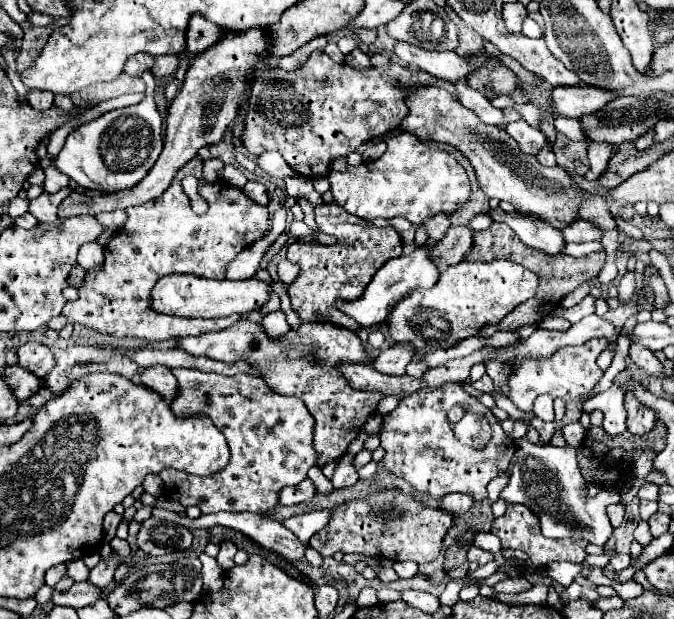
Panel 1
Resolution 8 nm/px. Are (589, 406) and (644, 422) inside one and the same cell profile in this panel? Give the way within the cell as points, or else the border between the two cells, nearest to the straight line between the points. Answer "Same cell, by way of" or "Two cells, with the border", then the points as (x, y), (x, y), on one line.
Two cells, with the border (627, 392), (624, 401), (624, 407), (627, 411), (627, 430)

